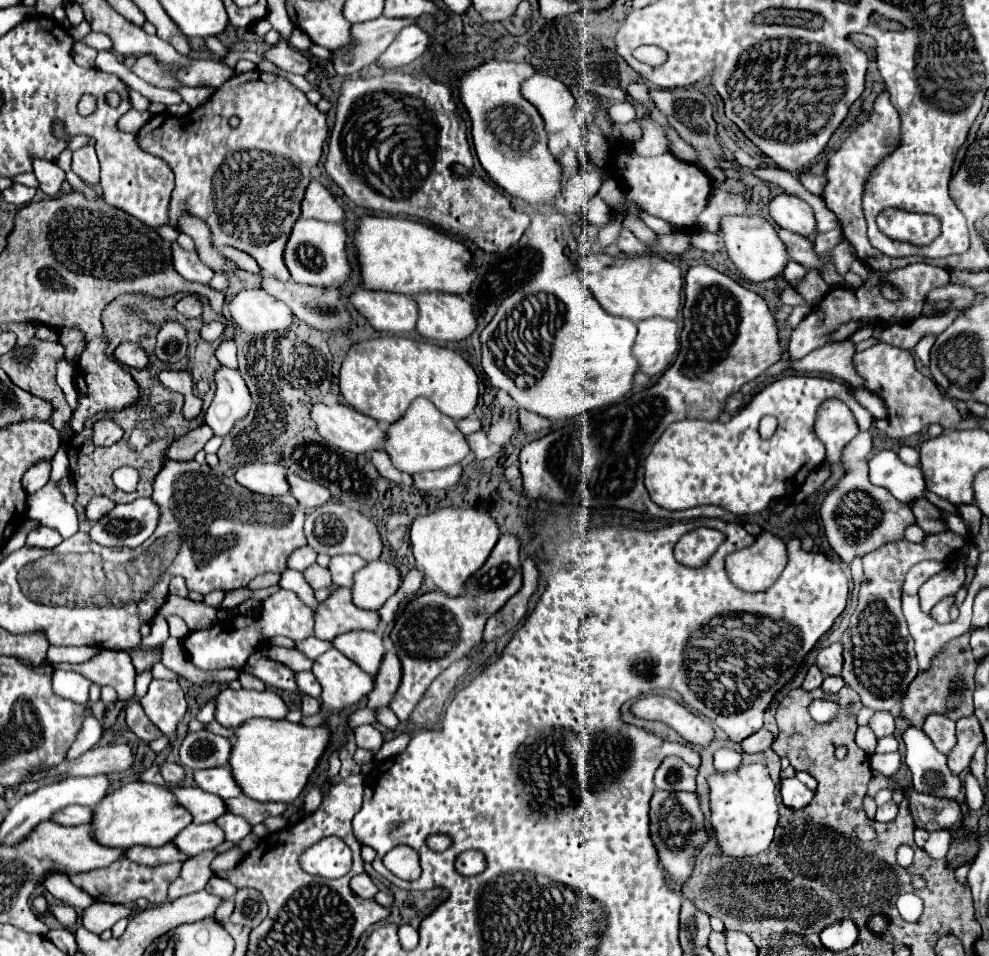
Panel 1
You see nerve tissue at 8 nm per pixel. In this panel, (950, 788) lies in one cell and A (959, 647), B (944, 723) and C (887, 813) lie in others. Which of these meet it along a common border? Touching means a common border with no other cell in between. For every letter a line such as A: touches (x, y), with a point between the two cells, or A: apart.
A: touches (915, 725)
B: touches (933, 742)
C: apart

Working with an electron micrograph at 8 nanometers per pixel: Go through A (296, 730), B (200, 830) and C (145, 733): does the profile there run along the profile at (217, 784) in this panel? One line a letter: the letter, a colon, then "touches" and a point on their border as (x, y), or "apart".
A: touches (236, 780)
B: apart
C: apart

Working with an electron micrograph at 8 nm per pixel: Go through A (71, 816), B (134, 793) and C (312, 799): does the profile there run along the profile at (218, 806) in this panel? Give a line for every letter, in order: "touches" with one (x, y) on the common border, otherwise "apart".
A: apart
B: touches (181, 803)
C: apart

